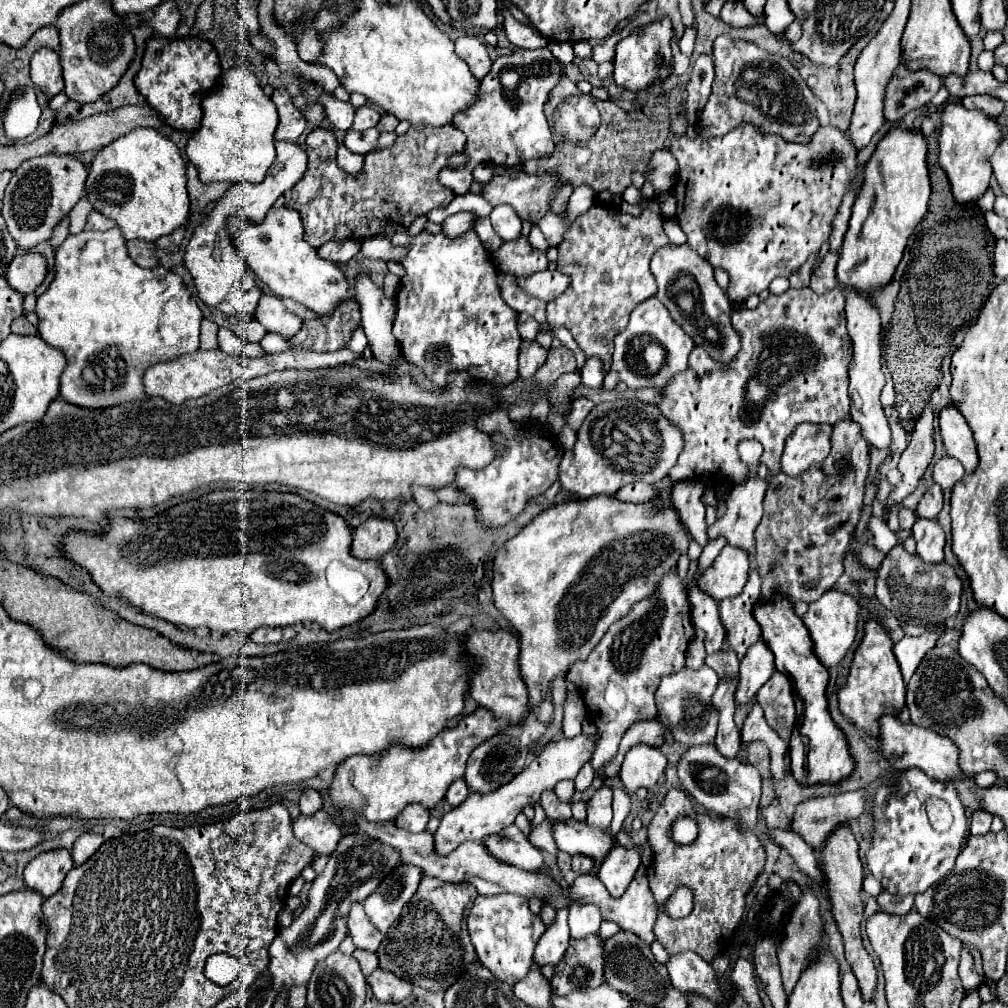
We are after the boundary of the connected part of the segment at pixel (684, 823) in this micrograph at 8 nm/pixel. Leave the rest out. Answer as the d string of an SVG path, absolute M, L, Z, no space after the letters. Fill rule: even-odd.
M680 816L672 822L672 830L668 834L672 842L686 846L692 844L692 840L696 840L696 832L698 832L696 820L692 820L692 816Z

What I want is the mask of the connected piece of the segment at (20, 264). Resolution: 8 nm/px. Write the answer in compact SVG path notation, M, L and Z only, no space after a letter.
M24 252L14 256L6 272L6 278L14 290L22 294L30 294L44 282L46 274L48 274L46 258L38 252Z

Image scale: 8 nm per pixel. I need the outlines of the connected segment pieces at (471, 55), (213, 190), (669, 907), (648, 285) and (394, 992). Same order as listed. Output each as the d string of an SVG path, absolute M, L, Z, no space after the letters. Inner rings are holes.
M458 38L456 40L456 52L468 64L468 68L476 80L482 80L490 72L492 60L488 56L486 44L480 42L478 38Z
M192 164L186 166L186 178L188 178L186 188L190 194L192 214L204 210L204 206L210 202L218 202L220 196L224 196L224 192L232 186L232 184L204 184L204 182L200 182L196 166L192 166Z
M678 888L670 900L666 902L666 912L674 918L680 916L688 916L688 912L692 912L692 892L688 888Z
M654 200L640 204L642 216L624 214L596 202L580 214L558 246L558 270L572 278L566 292L548 302L548 322L572 332L584 354L602 360L606 374L612 364L614 336L620 334L636 304L656 294L656 280L650 272L652 254L670 240L662 228L662 214Z
M382 968L374 970L368 978L368 984L372 986L374 996L378 998L378 1002L402 1002L412 994L412 984L394 976L392 972L384 972Z

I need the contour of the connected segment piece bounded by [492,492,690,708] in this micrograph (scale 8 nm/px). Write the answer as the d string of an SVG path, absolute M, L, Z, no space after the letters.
M670 492L660 494L660 500L664 502L662 510L656 510L652 504L622 502L614 496L594 496L590 500L554 504L528 522L496 552L492 580L494 606L520 634L518 664L528 690L530 708L542 704L542 692L546 692L556 678L566 676L570 664L584 660L606 630L630 612L634 602L640 602L654 592L664 572L674 568L680 554L688 550L690 540L672 506Z

